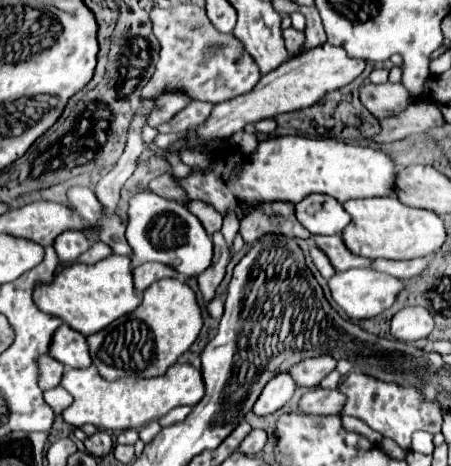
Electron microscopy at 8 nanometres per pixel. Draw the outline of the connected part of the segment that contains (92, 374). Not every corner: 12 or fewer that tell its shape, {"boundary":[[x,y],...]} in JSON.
{"boundary":[[66,370],[72,426],[138,430],[204,396],[200,370],[104,380]]}

